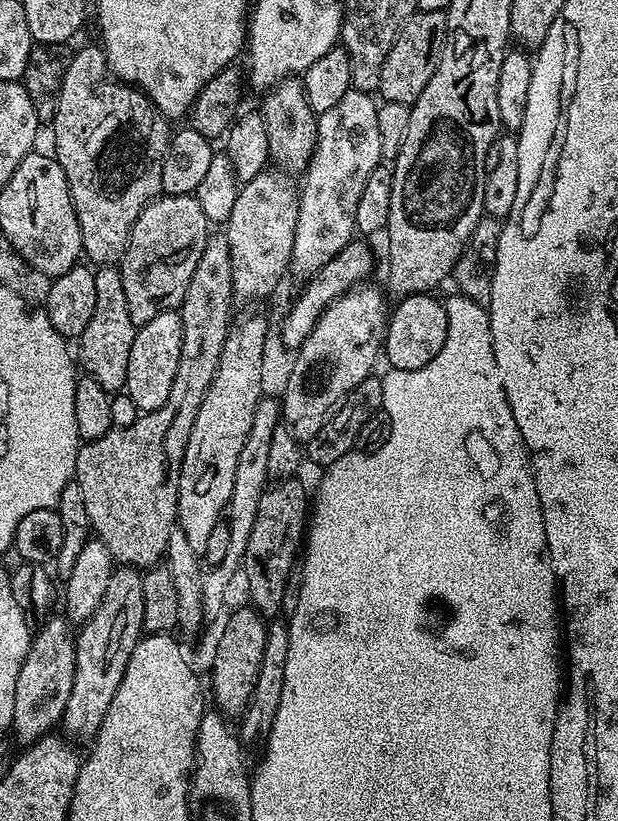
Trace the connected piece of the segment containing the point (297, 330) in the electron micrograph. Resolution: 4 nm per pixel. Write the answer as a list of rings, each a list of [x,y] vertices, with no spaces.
[[[354,238],[322,270],[318,270],[314,275],[307,277],[304,289],[300,292],[300,297],[292,304],[292,309],[284,316],[284,325],[280,328],[280,340],[291,350],[298,350],[310,338],[314,326],[322,318],[322,314],[340,296],[345,296],[350,289],[363,285],[364,280],[372,272],[372,248],[369,241],[364,238]]]

